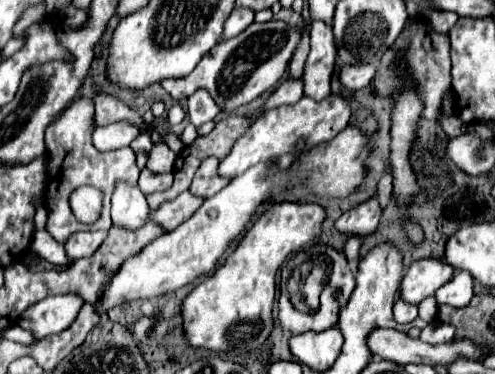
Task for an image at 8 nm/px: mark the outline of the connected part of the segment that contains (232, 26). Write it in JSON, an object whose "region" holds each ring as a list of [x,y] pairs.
{"region":[[[235,8],[235,10],[229,14],[229,18],[225,20],[221,40],[235,38],[235,36],[241,34],[251,22],[253,22],[253,12],[251,12],[249,8]]]}

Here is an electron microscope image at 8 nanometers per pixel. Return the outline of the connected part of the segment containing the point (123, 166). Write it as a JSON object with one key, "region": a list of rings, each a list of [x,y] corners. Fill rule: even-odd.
{"region":[[[87,98],[75,100],[55,122],[45,132],[45,144],[47,144],[47,154],[49,154],[49,178],[47,178],[47,188],[45,188],[45,198],[49,204],[49,220],[47,220],[47,232],[57,240],[65,242],[73,232],[79,230],[89,230],[91,226],[111,226],[111,214],[109,214],[109,202],[111,194],[115,190],[117,180],[127,180],[129,184],[135,184],[139,178],[139,168],[135,164],[135,154],[131,148],[119,148],[113,152],[99,152],[93,142],[93,102]],[[91,184],[95,188],[101,188],[105,194],[103,202],[103,212],[101,218],[95,224],[81,224],[71,212],[69,206],[69,194],[79,188]]]}

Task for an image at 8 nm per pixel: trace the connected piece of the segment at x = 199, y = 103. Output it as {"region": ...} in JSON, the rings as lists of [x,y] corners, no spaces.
{"region":[[[197,90],[189,98],[189,118],[193,126],[201,126],[209,120],[215,120],[215,116],[221,112],[221,108],[213,102],[207,90]]]}

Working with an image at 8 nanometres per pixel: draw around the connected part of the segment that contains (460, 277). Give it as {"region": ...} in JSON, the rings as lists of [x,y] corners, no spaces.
{"region":[[[457,270],[453,280],[435,292],[435,298],[437,304],[449,304],[455,308],[467,306],[473,298],[473,276],[469,272]]]}

